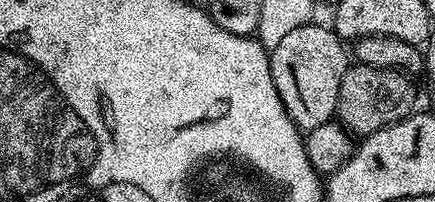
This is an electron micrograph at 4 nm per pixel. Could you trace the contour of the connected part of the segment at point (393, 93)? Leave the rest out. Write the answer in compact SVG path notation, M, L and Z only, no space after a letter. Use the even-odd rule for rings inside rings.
M363 61L349 66L348 72L342 77L340 100L336 106L339 122L353 136L372 135L378 129L389 127L400 119L407 119L413 114L416 103L416 91L407 83L403 74L387 67L374 67ZM405 79L405 80L404 80Z

